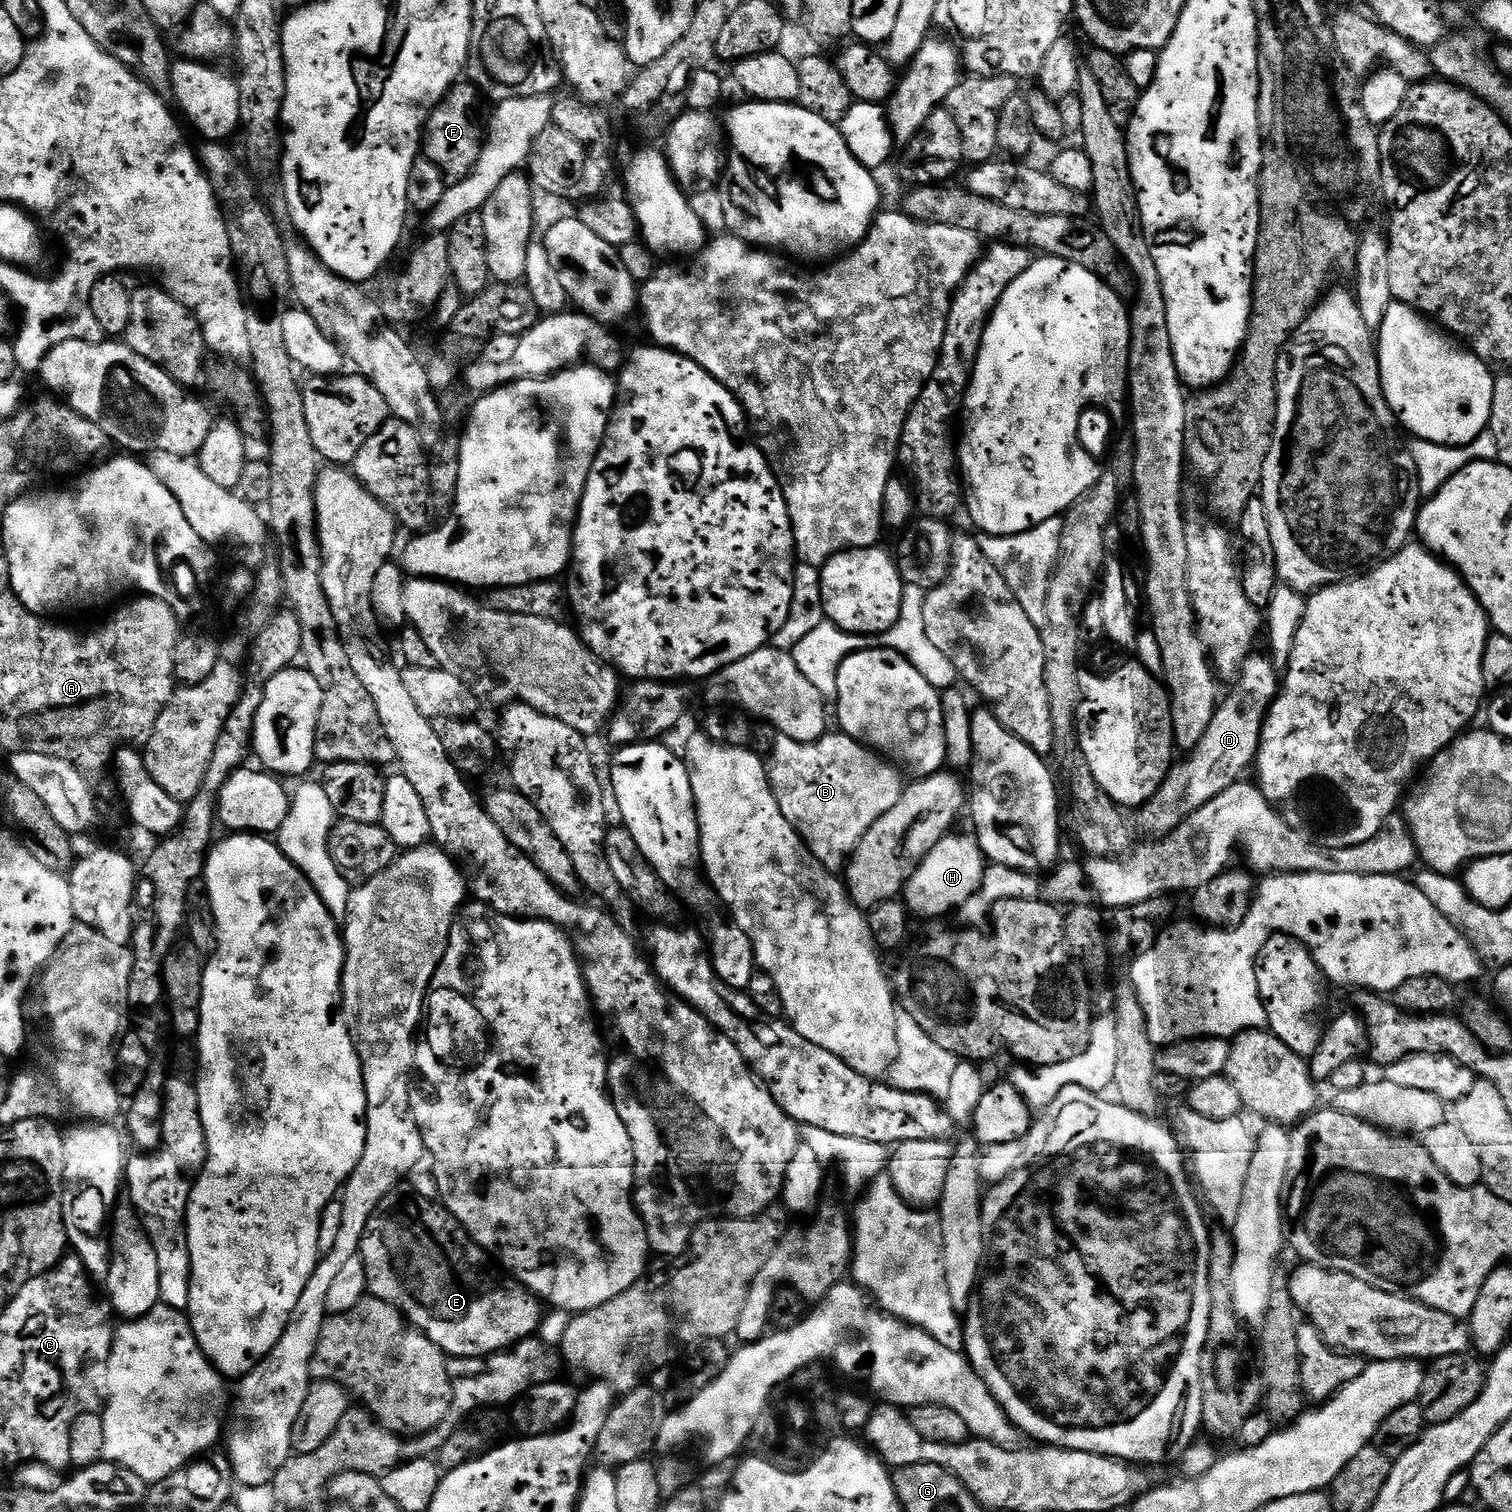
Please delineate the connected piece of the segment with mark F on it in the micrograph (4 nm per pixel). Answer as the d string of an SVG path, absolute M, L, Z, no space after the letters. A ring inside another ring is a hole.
M457 82L444 95L443 100L428 113L422 133L422 154L430 162L434 162L434 166L438 166L438 170L442 170L445 180L449 182L465 180L474 170L474 166L480 157L480 151L484 149L486 132L482 127L482 120L480 124L480 100L482 101L482 96L475 84L471 82Z

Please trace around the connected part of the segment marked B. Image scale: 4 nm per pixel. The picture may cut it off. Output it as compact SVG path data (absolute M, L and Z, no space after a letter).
M839 730L814 742L798 742L780 735L766 767L782 814L786 814L814 859L833 874L845 867L866 830L886 810L894 810L894 802L906 787L897 765Z

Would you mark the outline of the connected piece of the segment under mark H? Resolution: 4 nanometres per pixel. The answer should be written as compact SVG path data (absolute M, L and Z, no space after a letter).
M949 834L926 854L926 858L914 870L902 893L902 899L907 904L913 917L921 916L924 920L932 920L935 916L944 916L948 911L958 910L980 889L984 877L986 857L979 844L971 835L956 836Z

